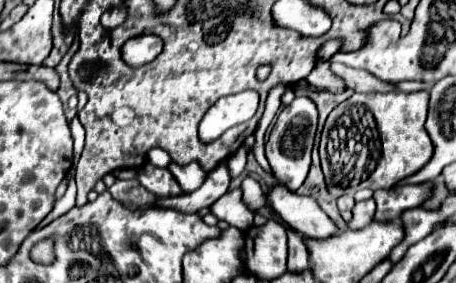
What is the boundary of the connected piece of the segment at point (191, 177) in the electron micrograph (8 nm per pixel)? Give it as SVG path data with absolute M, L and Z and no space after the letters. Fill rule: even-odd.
M171 161L167 169L169 169L171 175L177 179L181 191L195 191L195 189L201 187L201 183L205 181L205 175L203 175L203 169L199 167L199 163L177 165L175 161Z

